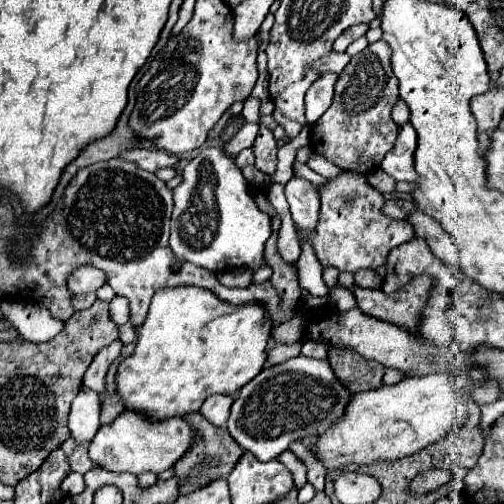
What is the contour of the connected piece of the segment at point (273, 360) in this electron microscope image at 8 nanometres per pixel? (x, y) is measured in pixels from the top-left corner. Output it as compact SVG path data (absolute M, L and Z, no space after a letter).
M274 343L274 347L268 353L268 361L270 361L270 365L278 365L278 363L284 363L298 355L300 355L300 343L292 343L292 345Z

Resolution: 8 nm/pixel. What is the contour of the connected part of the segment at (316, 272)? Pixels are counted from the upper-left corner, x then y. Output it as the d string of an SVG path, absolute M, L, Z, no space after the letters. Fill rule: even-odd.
M308 239L302 241L302 255L296 261L296 267L298 267L298 279L300 279L302 289L306 289L314 297L328 295L330 289L322 281L322 265L320 265L320 261L316 261L316 253Z

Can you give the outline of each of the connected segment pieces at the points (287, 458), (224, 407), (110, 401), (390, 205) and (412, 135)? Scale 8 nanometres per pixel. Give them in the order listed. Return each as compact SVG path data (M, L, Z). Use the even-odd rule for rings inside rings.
M288 449L288 451L284 451L282 455L278 455L278 459L288 467L288 471L294 475L294 485L300 489L304 483L306 483L306 467L304 467L304 463Z
M210 395L200 407L200 415L206 417L212 425L222 427L230 415L232 401L234 401L232 395Z
M114 391L114 393L104 401L104 405L102 405L102 419L100 419L102 425L108 425L114 417L120 415L122 409L126 409L124 403L122 403L122 397L118 397L118 393Z
M390 200L387 201L383 207L384 214L398 220L406 220L408 213L414 209L415 204L411 201L405 200Z
M406 123L400 127L398 139L394 147L386 153L380 167L396 181L418 181L418 173L414 169L414 151L416 151L416 131L410 123Z

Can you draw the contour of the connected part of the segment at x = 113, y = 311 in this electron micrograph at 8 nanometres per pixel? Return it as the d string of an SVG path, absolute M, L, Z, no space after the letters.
M116 295L116 297L110 301L110 317L112 317L114 323L118 323L118 325L124 325L124 323L130 321L130 305L128 305L128 299L126 299L126 297Z

